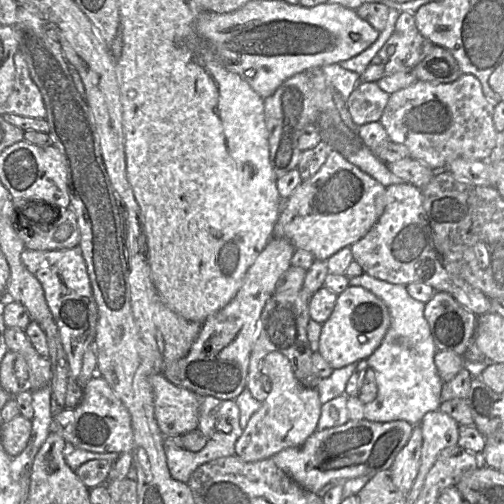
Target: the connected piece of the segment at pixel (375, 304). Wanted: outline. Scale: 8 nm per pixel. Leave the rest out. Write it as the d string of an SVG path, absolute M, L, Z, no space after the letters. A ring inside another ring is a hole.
M348 285L338 294L331 315L322 323L317 352L333 369L358 363L381 345L390 324L388 307L380 298L365 288Z

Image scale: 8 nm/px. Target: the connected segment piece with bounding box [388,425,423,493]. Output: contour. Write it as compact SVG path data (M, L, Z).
M414 425L406 445L400 450L388 473L397 489L408 493L414 484L421 463L423 438L419 425Z

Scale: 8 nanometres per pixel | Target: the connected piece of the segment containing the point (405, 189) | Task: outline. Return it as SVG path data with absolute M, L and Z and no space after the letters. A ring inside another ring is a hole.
M401 183L386 187L386 206L383 214L360 240L350 246L353 261L374 278L392 284L423 283L435 292L449 293L459 304L476 316L490 312L490 299L458 276L450 276L442 256L437 251L428 216L423 208L421 190Z

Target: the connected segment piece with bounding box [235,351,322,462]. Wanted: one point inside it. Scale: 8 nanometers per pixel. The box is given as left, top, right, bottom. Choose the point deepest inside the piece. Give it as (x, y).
(289, 415)

